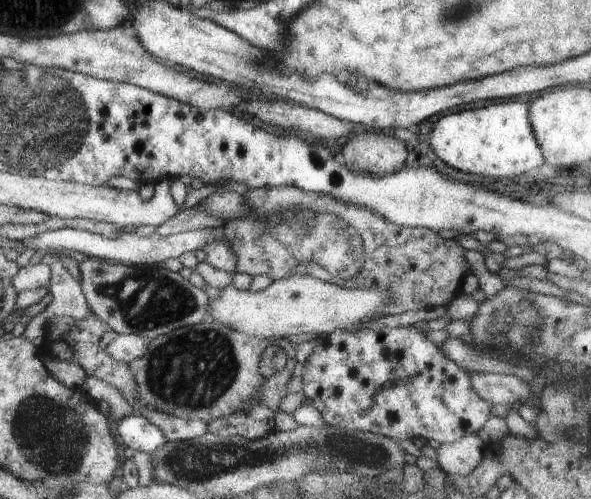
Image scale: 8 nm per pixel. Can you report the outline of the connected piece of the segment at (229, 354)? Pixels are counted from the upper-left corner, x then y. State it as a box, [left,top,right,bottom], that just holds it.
[125,320,295,424]

